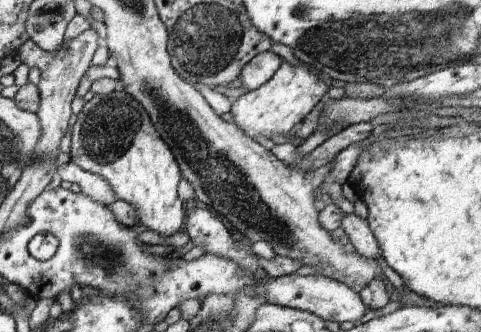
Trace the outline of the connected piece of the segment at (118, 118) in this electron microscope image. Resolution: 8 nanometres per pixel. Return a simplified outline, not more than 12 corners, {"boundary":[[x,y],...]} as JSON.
{"boundary":[[117,81],[78,112],[69,159],[170,236],[183,177]]}

